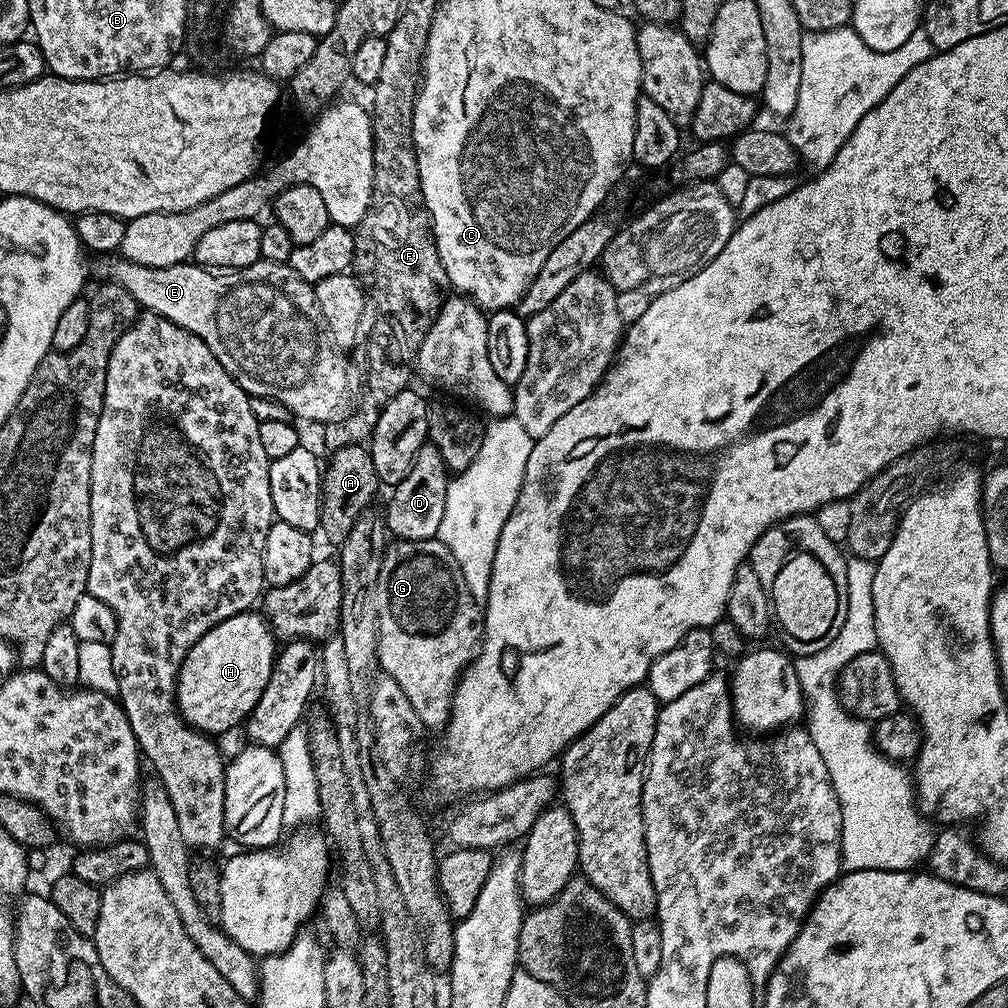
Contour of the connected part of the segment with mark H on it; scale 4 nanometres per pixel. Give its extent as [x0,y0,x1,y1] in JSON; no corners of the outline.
[176,610,278,734]

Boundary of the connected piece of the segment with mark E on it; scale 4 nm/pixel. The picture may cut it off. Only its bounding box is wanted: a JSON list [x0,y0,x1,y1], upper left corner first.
[96,254,349,426]

